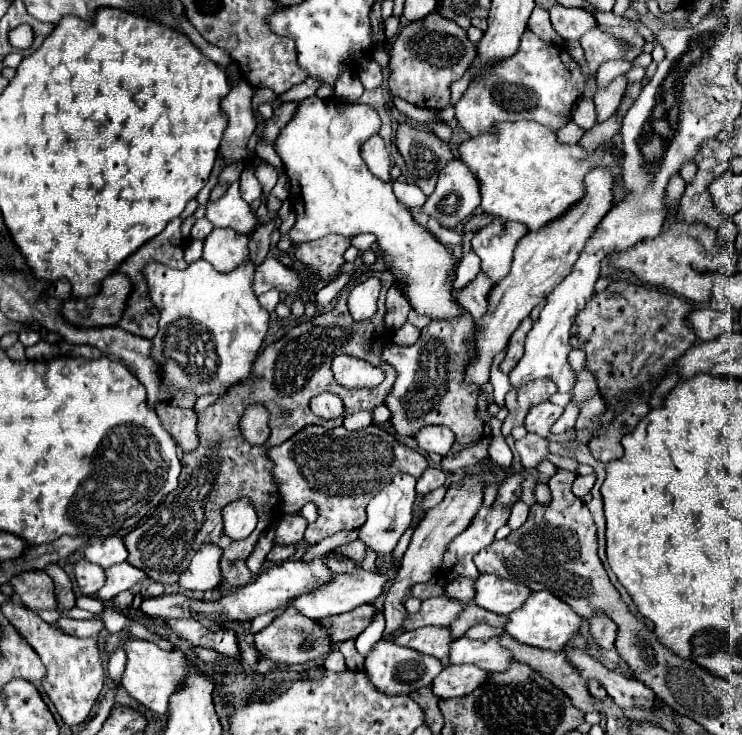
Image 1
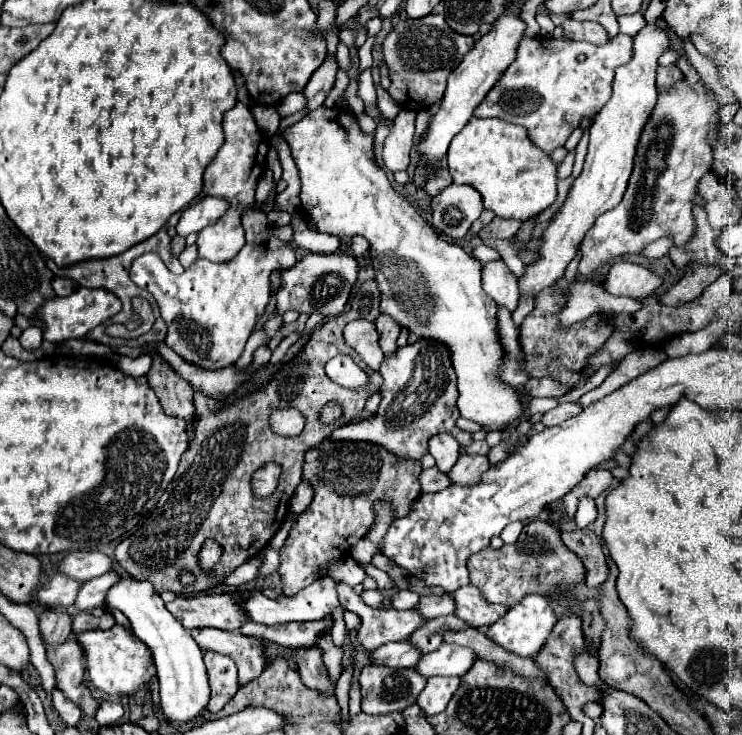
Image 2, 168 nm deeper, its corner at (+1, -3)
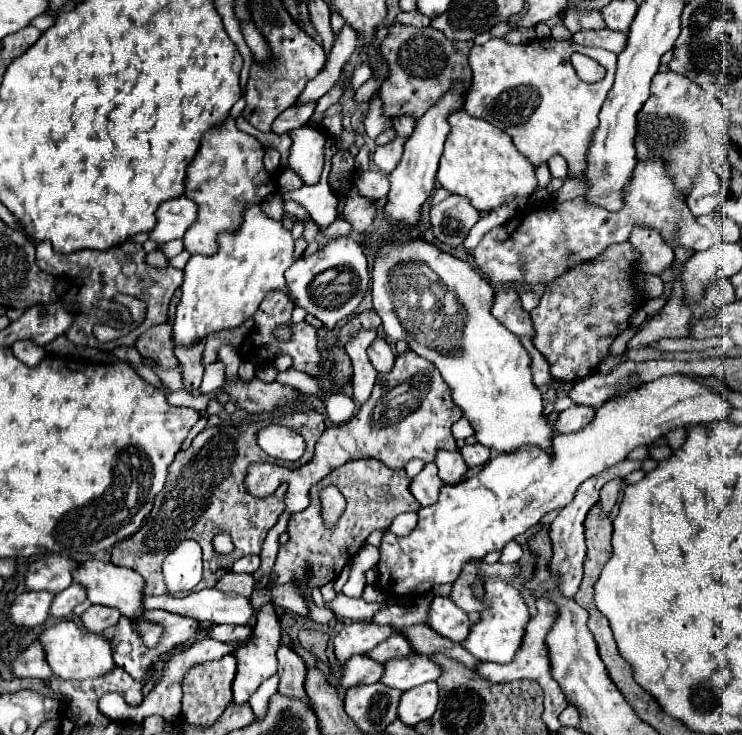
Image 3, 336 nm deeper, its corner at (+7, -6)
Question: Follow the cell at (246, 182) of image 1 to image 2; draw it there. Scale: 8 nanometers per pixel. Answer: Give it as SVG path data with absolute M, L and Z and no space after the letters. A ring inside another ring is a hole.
M247 207L243 211L243 227L247 245L227 263L197 259L185 273L175 275L159 255L145 253L131 267L131 281L147 289L161 309L161 317L167 323L165 343L179 357L203 369L223 369L237 363L269 303L271 273L275 269L289 269L297 261L293 247L269 233L265 213Z

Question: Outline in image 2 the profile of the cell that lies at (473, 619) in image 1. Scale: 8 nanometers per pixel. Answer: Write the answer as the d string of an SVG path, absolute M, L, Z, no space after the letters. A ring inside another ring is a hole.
M445 615L445 617L435 617L431 621L427 621L419 631L415 631L415 635L411 635L411 643L415 647L419 647L423 653L435 651L435 647L439 647L443 643L443 635L447 631L461 631L461 629L469 629L469 623L463 623L463 619L459 619L457 615Z

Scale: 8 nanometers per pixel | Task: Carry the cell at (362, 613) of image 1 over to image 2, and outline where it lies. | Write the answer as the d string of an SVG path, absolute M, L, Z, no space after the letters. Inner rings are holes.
M319 619L317 623L283 623L283 625L273 625L273 627L247 621L239 629L239 633L295 649L295 647L317 645L319 635L327 633L333 625L335 625L333 619Z

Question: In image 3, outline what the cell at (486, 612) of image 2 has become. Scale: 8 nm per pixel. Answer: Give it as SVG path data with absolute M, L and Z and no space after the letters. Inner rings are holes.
M435 596L429 606L429 628L437 634L443 634L443 638L449 638L451 642L463 642L463 638L469 634L469 618L467 612L463 612L455 602L443 596Z

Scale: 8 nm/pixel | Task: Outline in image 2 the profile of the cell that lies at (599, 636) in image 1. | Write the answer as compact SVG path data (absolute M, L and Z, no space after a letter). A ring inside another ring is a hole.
M573 531L561 533L563 543L575 551L579 555L579 559L583 561L583 565L587 567L587 587L591 591L597 591L603 581L607 579L607 563L605 563L605 555L603 555L603 545L601 541L591 533L591 531Z

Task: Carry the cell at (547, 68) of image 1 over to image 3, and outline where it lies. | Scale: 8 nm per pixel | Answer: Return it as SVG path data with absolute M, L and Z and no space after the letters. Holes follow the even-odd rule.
M491 38L487 44L471 48L469 66L473 70L473 86L465 96L465 112L507 132L533 166L545 164L553 154L561 154L569 164L569 178L585 172L587 152L599 122L597 114L615 80L617 54L581 46L573 40L533 40L513 46L503 38ZM573 52L597 60L607 70L607 76L597 84L583 82L571 66Z

